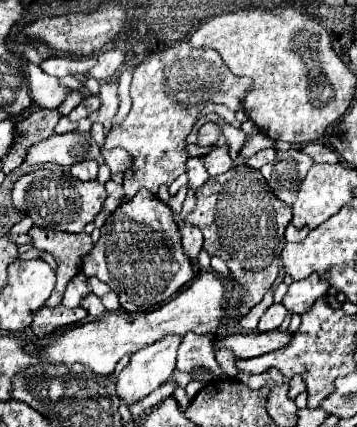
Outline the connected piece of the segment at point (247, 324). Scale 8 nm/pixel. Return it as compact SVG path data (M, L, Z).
M269 289L264 295L262 301L255 305L255 307L253 307L251 311L240 320L240 325L245 331L254 332L257 330L260 317L274 302L273 295L274 291Z

